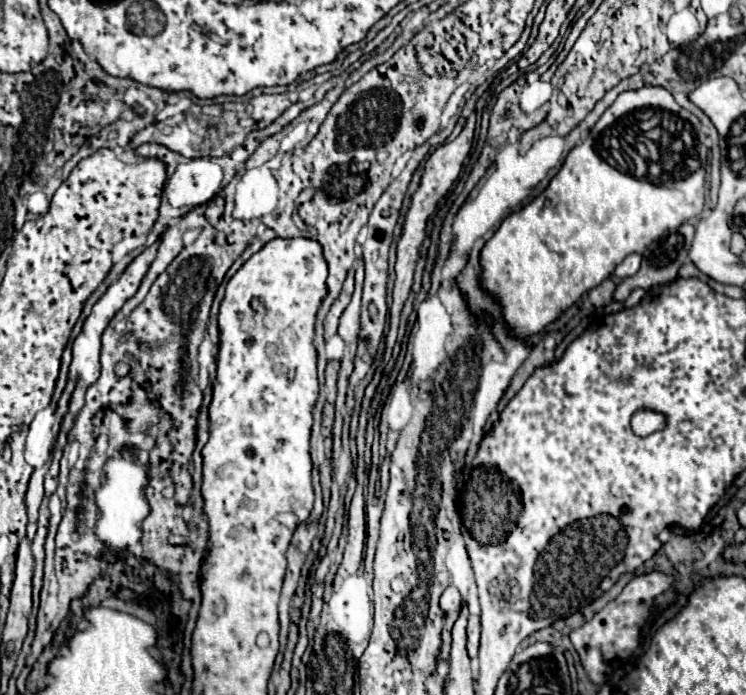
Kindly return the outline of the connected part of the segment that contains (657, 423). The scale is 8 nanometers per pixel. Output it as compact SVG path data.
M642 409L642 411L636 411L632 417L632 431L640 437L646 437L646 435L650 435L662 427L664 427L664 415L662 413Z

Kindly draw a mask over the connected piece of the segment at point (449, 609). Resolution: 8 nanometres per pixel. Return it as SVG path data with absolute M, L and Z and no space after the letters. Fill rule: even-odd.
M448 587L442 597L440 597L440 607L446 615L450 613L456 613L460 607L462 607L462 597L460 597L460 591L456 587Z

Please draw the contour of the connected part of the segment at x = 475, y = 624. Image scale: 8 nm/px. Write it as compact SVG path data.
M470 615L468 617L468 655L472 659L478 657L478 645L480 645L480 617Z

